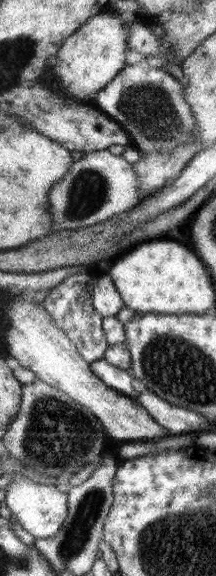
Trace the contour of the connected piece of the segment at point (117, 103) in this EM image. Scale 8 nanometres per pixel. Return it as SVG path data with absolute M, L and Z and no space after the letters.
M146 60L137 64L128 62L102 90L96 93L92 104L118 123L132 140L132 146L144 154L174 151L176 147L190 143L190 137L194 133L195 118L185 97L185 86L168 71L150 66Z

